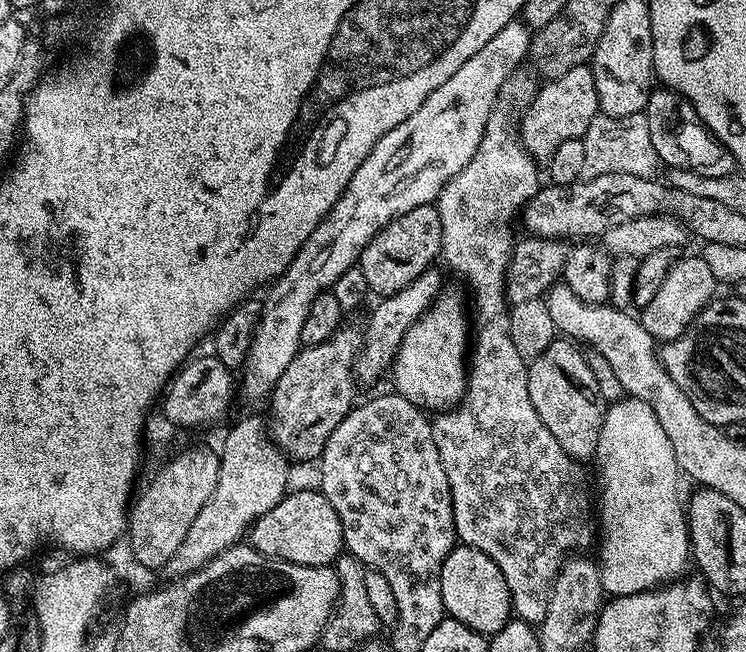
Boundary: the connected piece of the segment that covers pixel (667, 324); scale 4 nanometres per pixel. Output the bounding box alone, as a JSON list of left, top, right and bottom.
[639,255,718,342]

